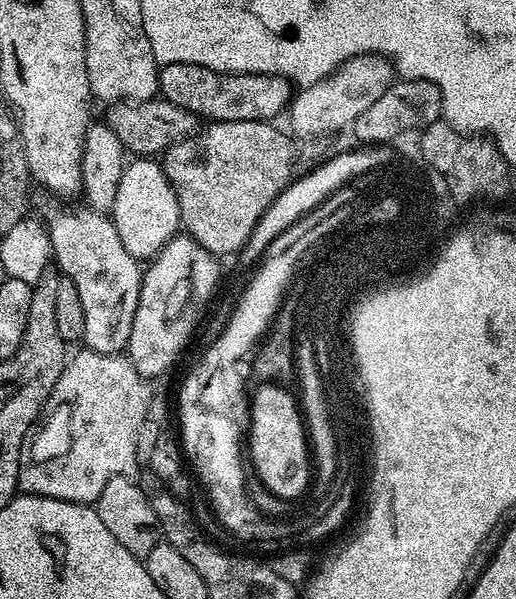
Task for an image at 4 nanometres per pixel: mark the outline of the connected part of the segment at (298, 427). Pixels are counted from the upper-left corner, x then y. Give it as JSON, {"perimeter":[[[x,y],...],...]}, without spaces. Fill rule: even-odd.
{"perimeter":[[[262,383],[259,389],[249,398],[250,457],[254,460],[254,469],[258,477],[278,497],[298,497],[306,489],[310,481],[310,465],[306,462],[308,456],[307,428],[299,402],[289,393],[289,388],[281,385]]]}

